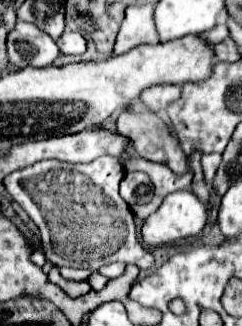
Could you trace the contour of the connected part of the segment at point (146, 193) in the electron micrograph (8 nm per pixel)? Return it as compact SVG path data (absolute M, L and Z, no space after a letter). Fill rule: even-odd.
M126 172L124 180L120 182L120 196L130 204L148 204L152 200L154 186L150 176L144 172Z

